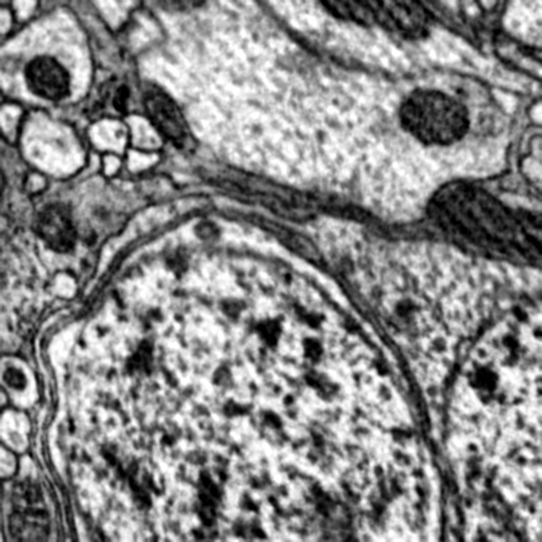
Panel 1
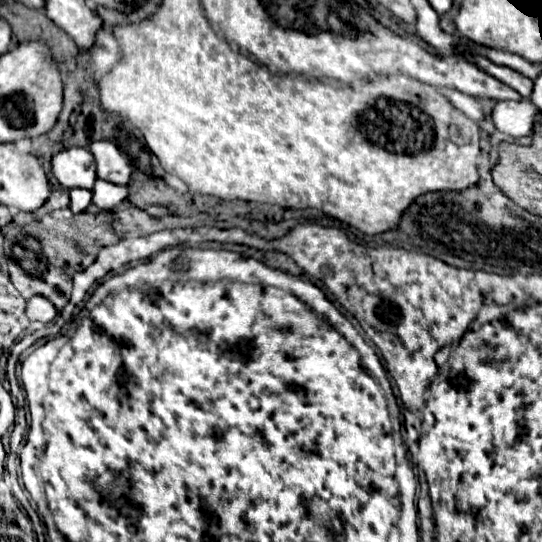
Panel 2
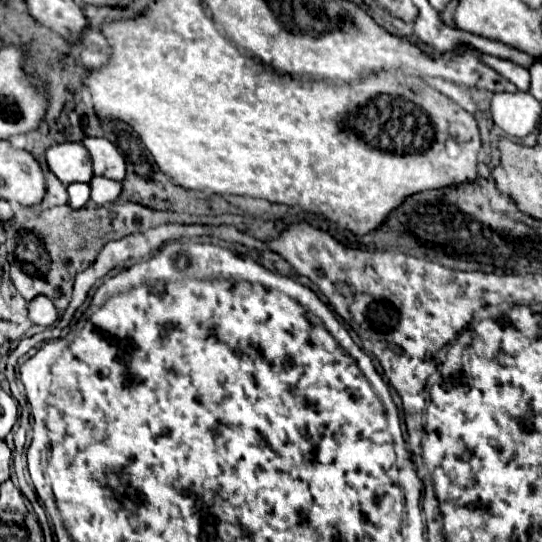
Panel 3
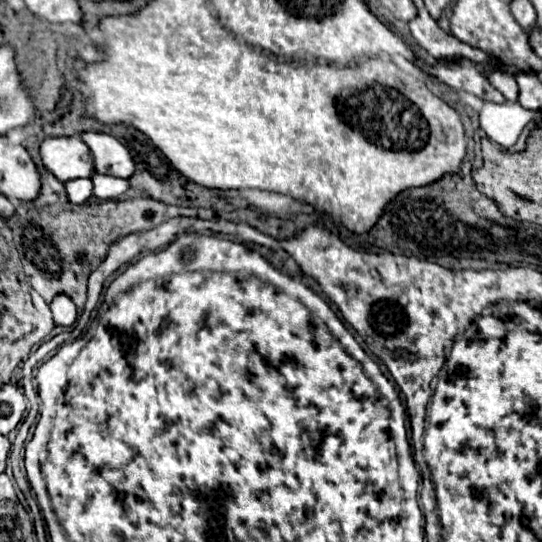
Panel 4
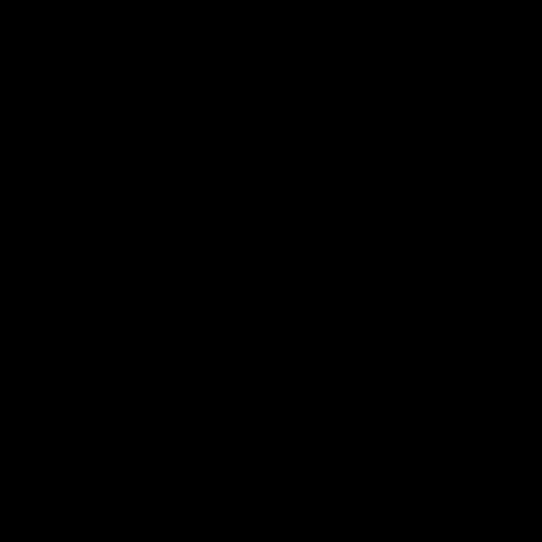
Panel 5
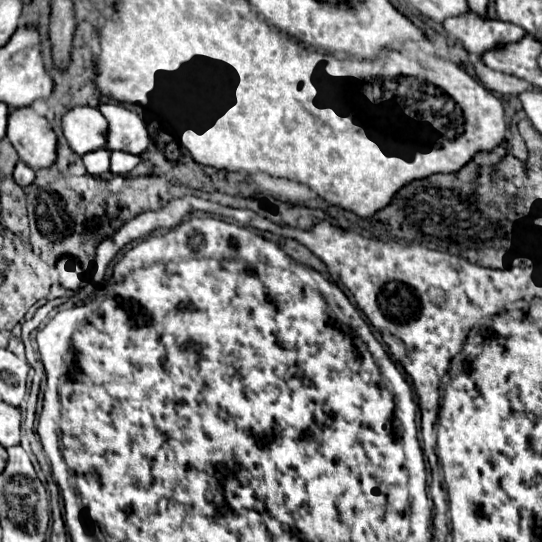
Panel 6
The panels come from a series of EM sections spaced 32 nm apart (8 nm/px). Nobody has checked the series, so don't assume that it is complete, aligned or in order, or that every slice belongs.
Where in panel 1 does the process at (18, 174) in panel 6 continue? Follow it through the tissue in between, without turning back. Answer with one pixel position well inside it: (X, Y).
(35, 183)

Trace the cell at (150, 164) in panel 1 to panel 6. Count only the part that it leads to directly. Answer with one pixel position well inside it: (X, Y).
(121, 164)

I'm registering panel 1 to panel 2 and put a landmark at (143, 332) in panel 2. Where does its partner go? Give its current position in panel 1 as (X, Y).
(170, 303)

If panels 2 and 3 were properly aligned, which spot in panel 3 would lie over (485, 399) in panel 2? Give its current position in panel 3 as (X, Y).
(485, 395)

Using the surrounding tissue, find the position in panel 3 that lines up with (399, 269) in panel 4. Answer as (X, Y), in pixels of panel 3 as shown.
(397, 269)

